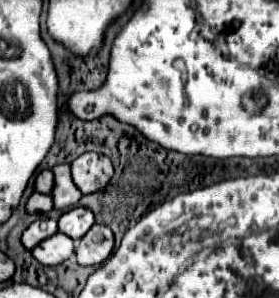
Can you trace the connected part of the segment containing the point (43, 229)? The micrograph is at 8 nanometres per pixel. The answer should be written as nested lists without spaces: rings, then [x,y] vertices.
[[[41,218],[41,220],[35,220],[25,232],[23,232],[23,246],[27,250],[33,250],[39,242],[43,242],[45,238],[53,236],[57,232],[57,220],[51,220],[51,218]]]

